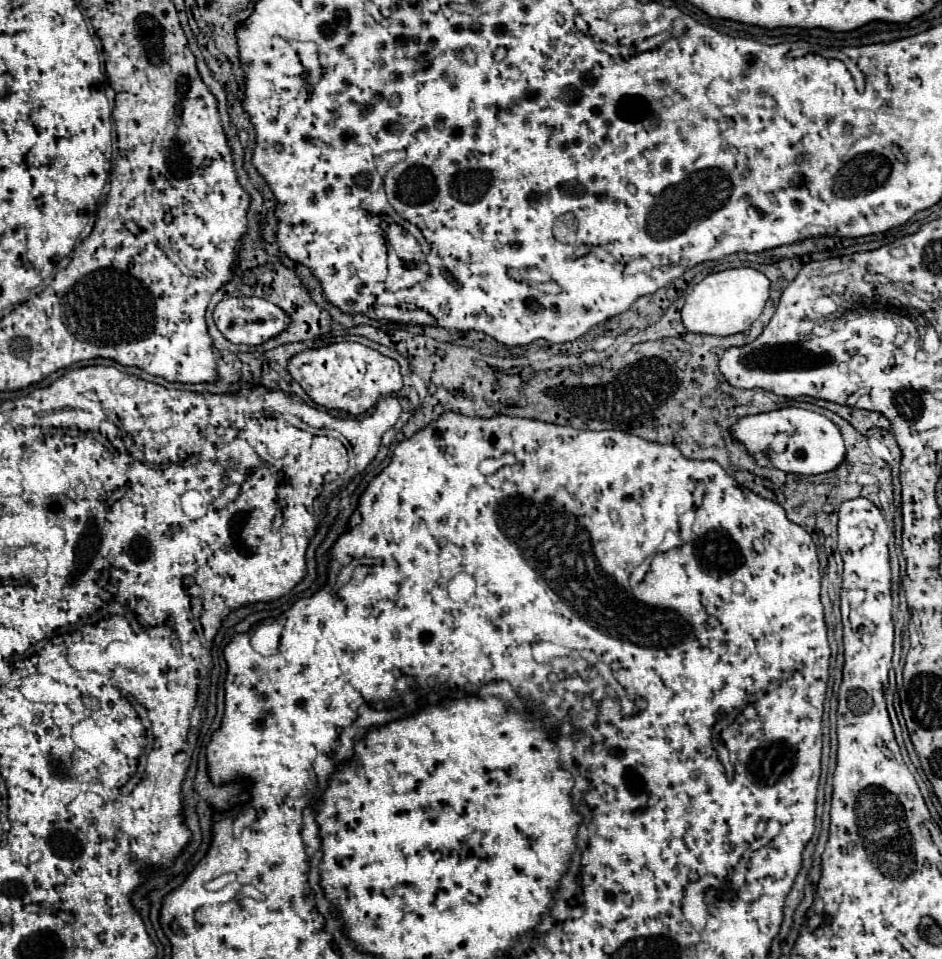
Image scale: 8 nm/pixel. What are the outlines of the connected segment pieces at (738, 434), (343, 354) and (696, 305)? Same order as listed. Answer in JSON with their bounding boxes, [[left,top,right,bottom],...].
[[730,408,846,474],[287,342,402,416],[682,268,770,336]]

